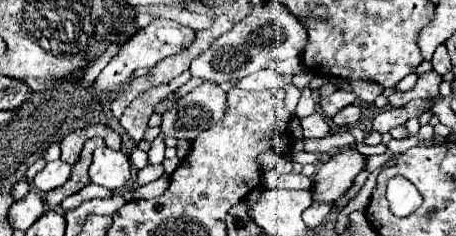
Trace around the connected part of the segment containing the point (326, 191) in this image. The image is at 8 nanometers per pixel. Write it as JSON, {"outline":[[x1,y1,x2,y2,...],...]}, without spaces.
{"outline":[[357,150,337,152,315,174,313,188,311,188,313,200,333,204,351,188,355,176,363,168,365,168,365,156,359,154]]}

